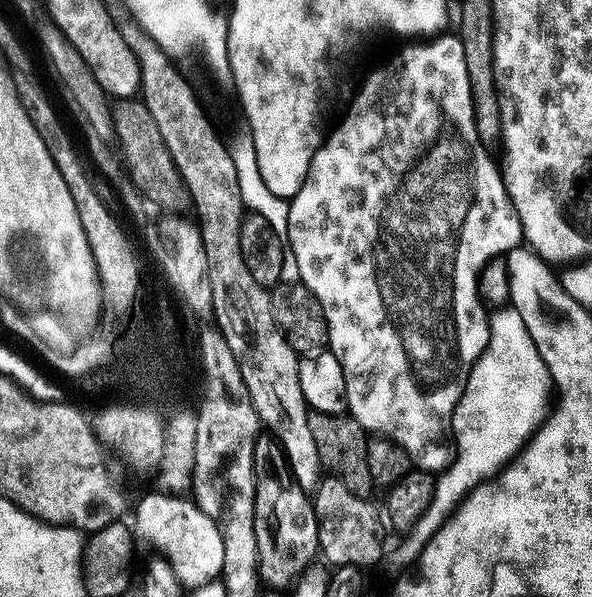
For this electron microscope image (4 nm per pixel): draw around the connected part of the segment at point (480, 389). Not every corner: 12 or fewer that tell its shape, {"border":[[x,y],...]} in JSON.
{"border":[[496,310],[451,418],[455,460],[384,564],[418,563],[445,509],[545,418],[528,325]]}

